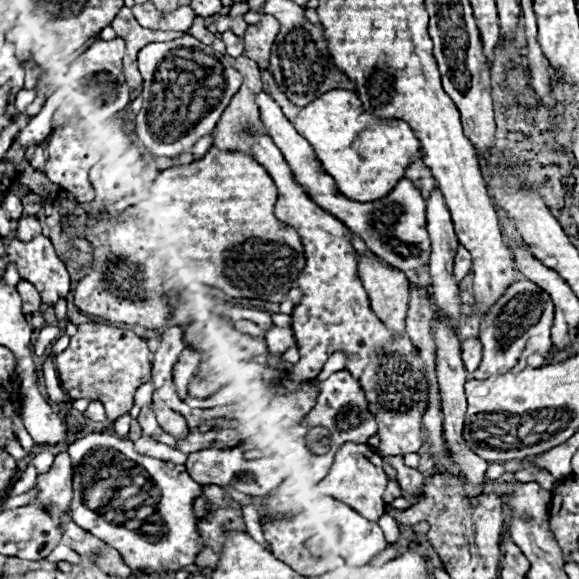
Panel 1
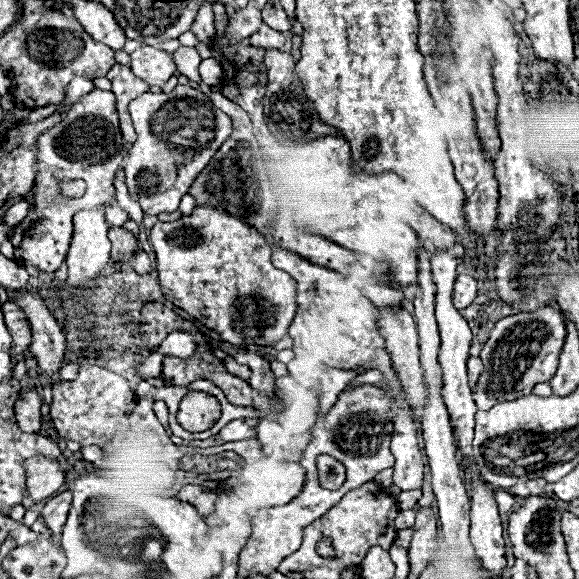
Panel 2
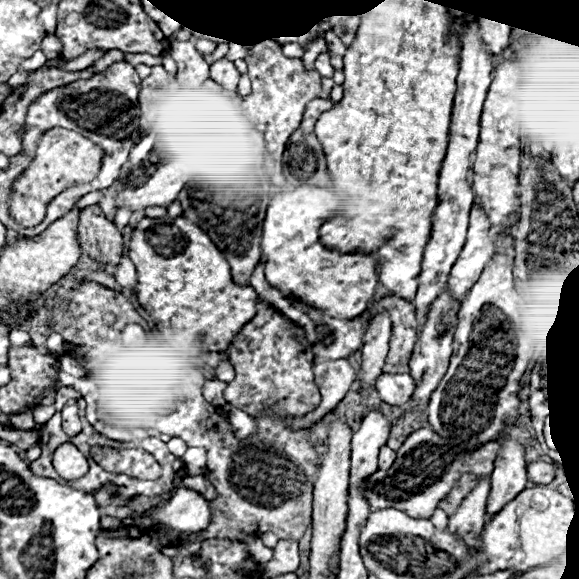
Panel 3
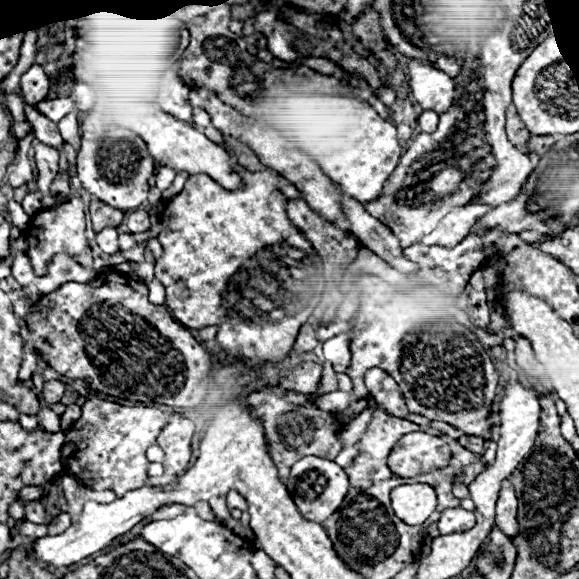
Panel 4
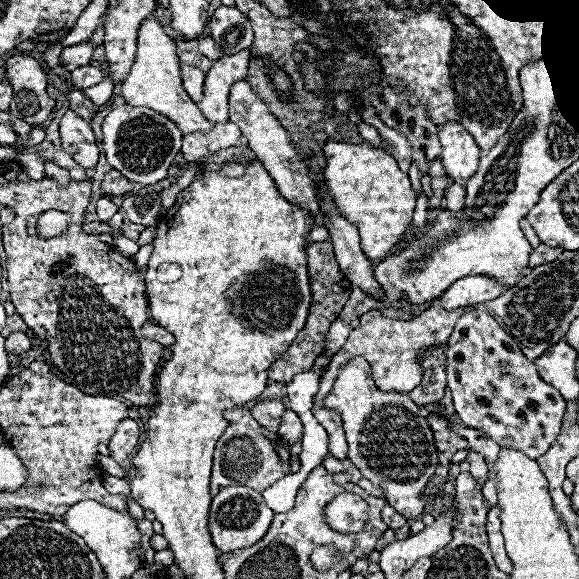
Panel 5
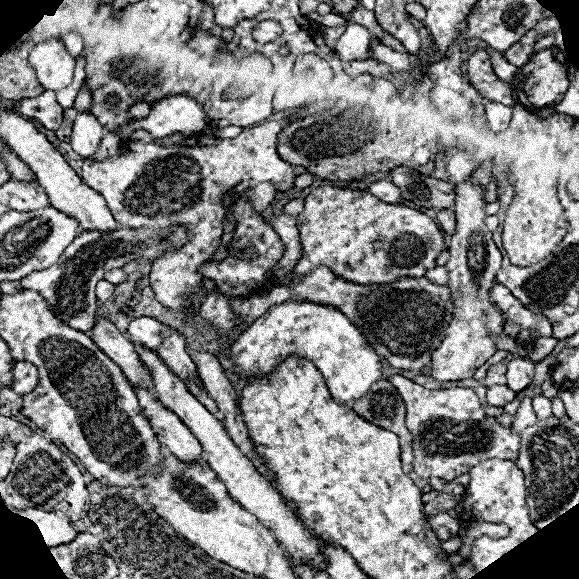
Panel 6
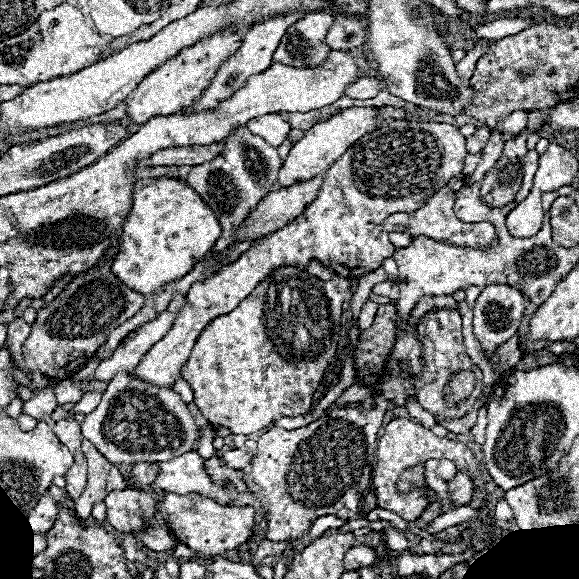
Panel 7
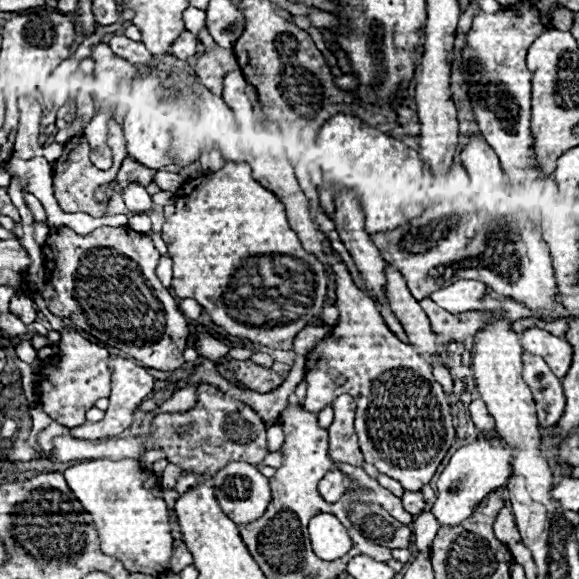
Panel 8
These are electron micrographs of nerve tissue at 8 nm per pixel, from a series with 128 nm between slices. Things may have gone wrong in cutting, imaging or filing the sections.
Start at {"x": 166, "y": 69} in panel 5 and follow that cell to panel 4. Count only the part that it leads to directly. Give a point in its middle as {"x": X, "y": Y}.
{"x": 173, "y": 142}

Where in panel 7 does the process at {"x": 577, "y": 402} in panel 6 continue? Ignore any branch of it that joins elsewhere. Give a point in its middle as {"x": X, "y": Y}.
{"x": 40, "y": 519}

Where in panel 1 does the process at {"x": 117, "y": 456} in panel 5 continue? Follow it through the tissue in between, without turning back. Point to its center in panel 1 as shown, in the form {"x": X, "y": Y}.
{"x": 104, "y": 362}

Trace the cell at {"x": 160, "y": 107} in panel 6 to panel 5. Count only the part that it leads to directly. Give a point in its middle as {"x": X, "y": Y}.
{"x": 236, "y": 506}

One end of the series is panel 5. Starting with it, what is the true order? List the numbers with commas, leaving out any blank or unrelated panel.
5, 4, 8, 7, 1, 2, 3, 6

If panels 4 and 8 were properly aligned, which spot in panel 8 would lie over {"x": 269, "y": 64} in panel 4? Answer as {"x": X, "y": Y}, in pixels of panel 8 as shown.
{"x": 330, "y": 74}

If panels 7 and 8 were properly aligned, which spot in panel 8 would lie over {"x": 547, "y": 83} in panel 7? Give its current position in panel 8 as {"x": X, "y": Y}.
{"x": 456, "y": 578}

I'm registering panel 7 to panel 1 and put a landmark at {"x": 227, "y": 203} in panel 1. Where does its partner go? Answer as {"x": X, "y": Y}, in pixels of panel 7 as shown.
{"x": 244, "y": 362}

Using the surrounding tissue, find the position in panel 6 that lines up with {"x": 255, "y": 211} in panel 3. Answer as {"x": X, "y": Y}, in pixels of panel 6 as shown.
{"x": 372, "y": 341}

